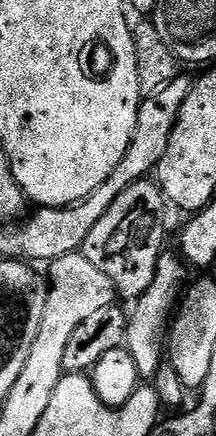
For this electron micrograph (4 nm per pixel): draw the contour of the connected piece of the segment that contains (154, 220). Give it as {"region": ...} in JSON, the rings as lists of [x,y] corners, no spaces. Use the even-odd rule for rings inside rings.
{"region":[[[141,181],[130,185],[114,205],[110,205],[105,215],[99,219],[98,225],[90,229],[90,237],[86,237],[82,254],[86,261],[91,261],[97,269],[102,269],[110,281],[114,281],[117,296],[121,300],[135,301],[150,289],[150,281],[154,281],[154,273],[164,247],[164,192],[152,181]]]}

